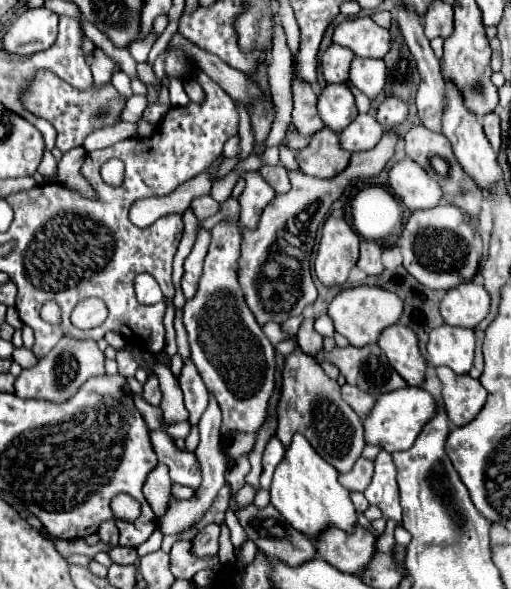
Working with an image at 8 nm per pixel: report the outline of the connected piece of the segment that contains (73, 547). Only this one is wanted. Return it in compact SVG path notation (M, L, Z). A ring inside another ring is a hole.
M57 538L57 540L53 540L53 546L55 546L55 550L63 558L67 558L71 554L85 554L85 556L91 556L93 558L97 552L109 552L109 548L103 548L103 544L89 546L83 540L61 540L61 538Z

